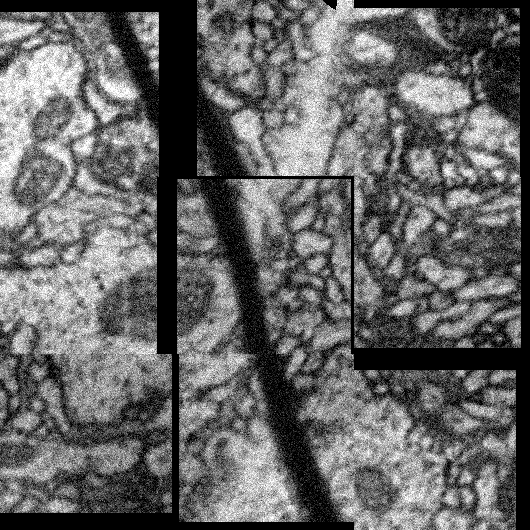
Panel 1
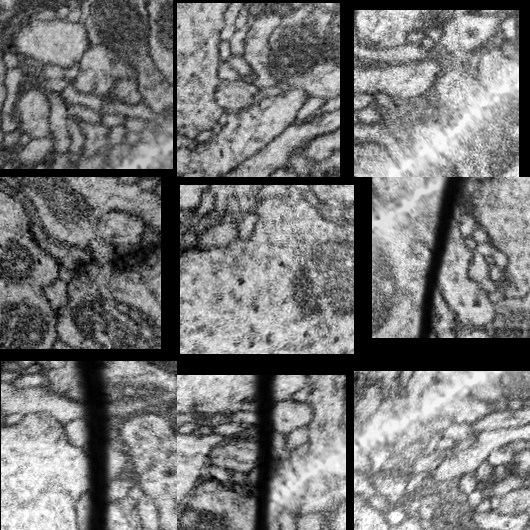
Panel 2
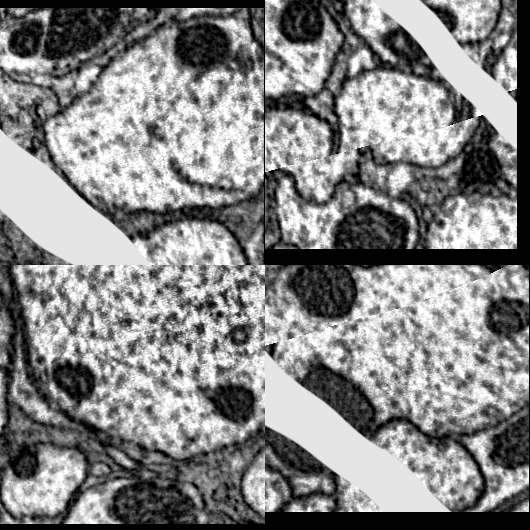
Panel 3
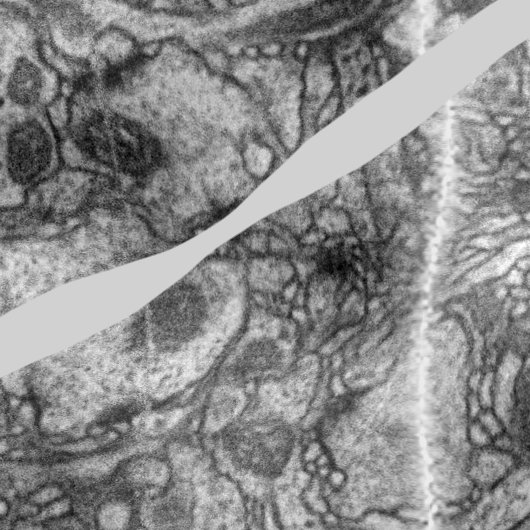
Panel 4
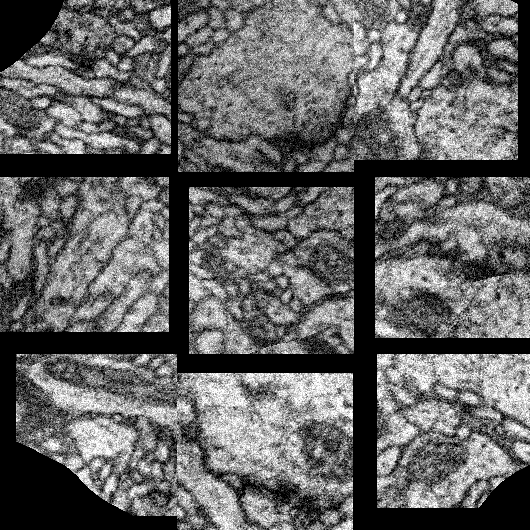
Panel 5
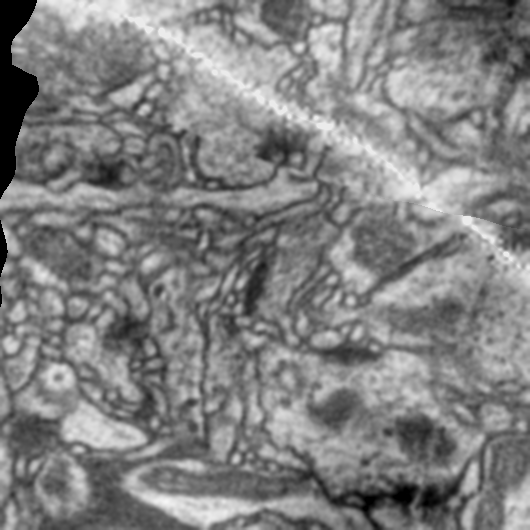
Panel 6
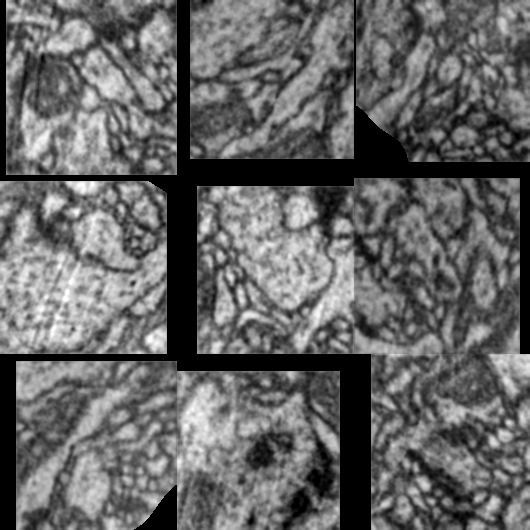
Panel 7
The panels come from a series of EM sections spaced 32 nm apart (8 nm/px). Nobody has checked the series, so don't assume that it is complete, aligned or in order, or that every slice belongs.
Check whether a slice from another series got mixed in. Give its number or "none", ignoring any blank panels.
3

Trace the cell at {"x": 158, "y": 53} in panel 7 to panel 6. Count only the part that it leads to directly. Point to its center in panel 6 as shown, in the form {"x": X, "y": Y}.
{"x": 405, "y": 39}

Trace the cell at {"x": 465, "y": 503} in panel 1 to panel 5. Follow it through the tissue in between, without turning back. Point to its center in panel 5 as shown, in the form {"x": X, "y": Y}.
{"x": 217, "y": 20}

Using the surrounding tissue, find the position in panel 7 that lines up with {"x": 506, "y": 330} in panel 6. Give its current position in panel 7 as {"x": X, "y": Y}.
{"x": 46, "y": 312}

